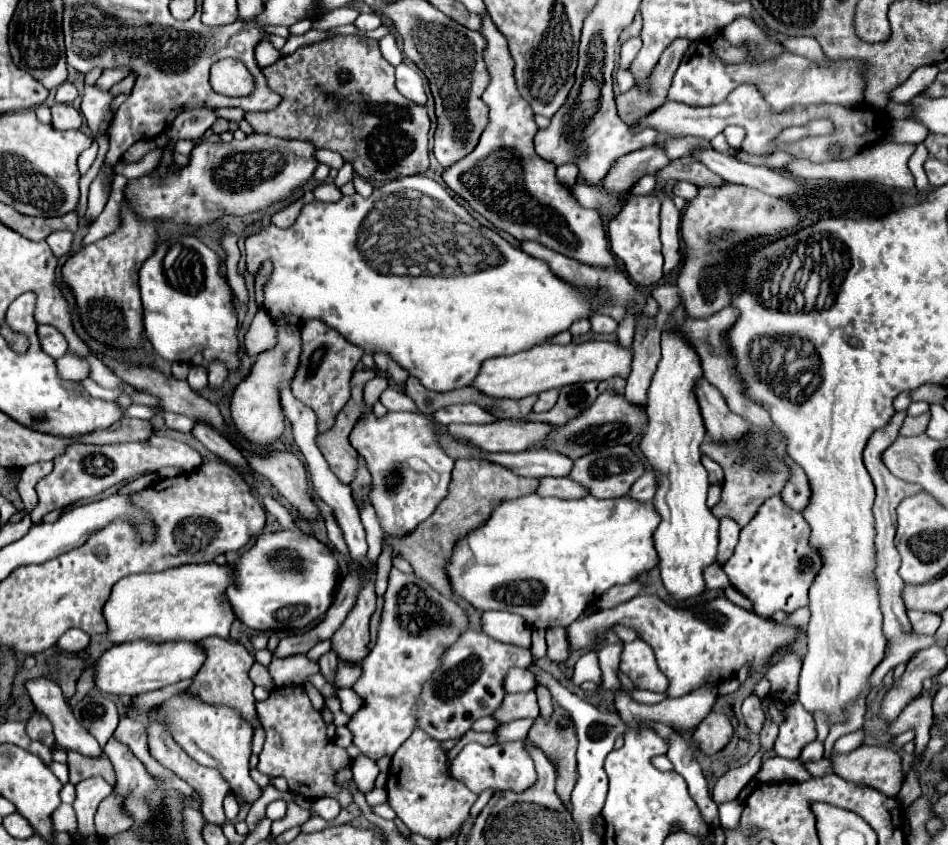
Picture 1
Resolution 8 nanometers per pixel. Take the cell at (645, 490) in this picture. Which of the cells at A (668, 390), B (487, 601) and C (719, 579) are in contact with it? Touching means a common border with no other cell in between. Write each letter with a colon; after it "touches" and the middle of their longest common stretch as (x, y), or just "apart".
A: touches (655, 483)
B: touches (636, 501)
C: apart

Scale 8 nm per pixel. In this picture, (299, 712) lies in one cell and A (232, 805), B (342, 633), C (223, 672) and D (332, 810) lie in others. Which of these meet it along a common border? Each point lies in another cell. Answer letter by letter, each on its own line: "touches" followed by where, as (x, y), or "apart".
A: apart
B: apart
C: touches (261, 725)
D: touches (329, 797)

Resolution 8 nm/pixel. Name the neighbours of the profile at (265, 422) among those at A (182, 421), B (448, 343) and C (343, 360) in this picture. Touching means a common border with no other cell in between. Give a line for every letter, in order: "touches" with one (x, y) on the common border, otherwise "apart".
A: apart
B: touches (287, 322)
C: touches (298, 356)

